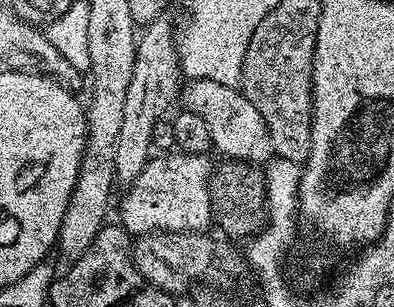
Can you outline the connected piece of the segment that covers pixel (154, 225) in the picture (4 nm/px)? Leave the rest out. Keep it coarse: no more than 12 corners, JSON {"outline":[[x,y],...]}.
{"outline":[[150,157],[121,198],[130,235],[208,231],[209,158]]}

